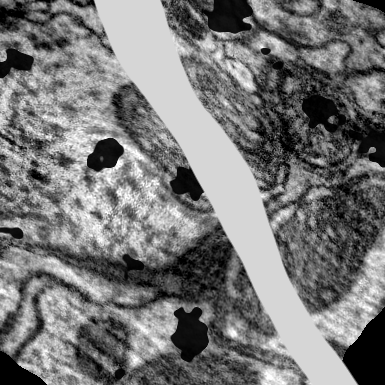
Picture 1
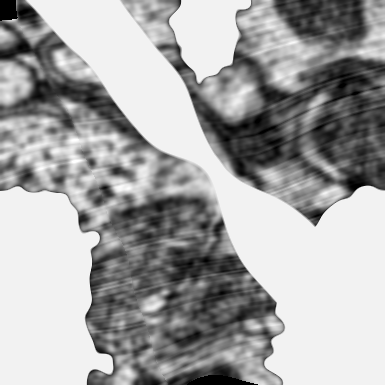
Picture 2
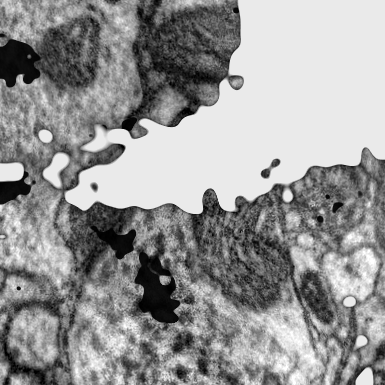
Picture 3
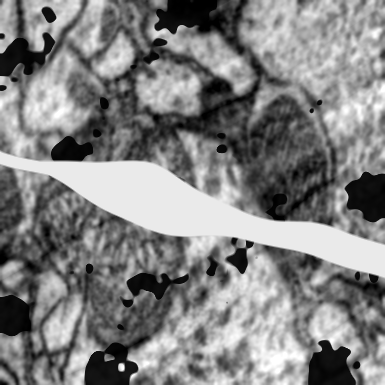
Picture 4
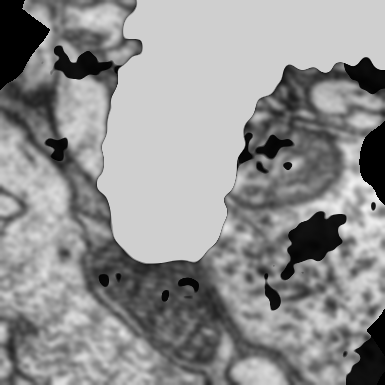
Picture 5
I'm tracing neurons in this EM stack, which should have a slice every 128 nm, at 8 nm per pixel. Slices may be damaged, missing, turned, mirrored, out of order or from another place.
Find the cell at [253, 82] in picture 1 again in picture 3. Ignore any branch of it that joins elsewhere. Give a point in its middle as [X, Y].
[294, 221]

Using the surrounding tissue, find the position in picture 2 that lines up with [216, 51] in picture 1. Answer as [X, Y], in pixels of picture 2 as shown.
[127, 352]

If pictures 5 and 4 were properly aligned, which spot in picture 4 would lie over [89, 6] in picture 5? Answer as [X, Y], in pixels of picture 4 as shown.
[79, 12]

